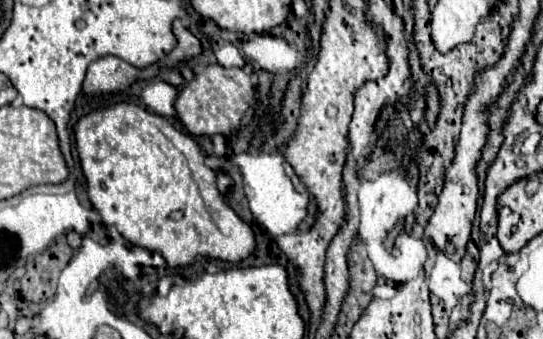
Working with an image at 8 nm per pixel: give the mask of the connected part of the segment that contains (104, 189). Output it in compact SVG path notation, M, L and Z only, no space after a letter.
M117 102L81 116L73 126L73 132L87 182L87 196L101 220L115 226L125 240L151 252L161 252L169 266L193 264L199 254L227 262L241 262L253 252L255 236L251 226L223 202L215 184L215 172L205 166L205 154L197 142L175 130L171 122L147 112L143 106Z

